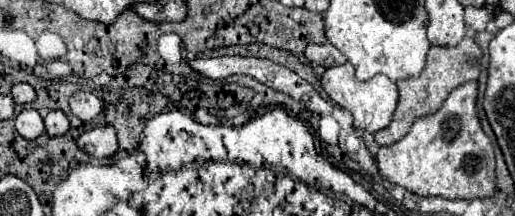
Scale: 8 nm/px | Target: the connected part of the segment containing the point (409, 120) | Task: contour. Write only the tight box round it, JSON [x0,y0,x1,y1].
[375,37,481,145]

